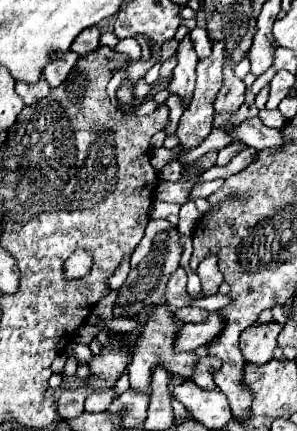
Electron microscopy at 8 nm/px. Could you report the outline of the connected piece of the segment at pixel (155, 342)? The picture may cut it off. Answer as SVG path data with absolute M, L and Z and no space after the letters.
M160 304L152 310L150 318L148 318L148 324L144 328L144 332L140 334L138 338L138 344L134 348L134 358L132 358L132 364L128 366L128 376L130 376L130 386L140 390L140 392L150 392L150 376L152 376L152 370L158 366L158 364L164 364L166 370L170 374L178 374L182 378L190 378L192 376L192 368L194 364L198 362L198 356L194 352L182 352L182 354L176 354L172 350L172 344L174 344L174 336L178 332L178 328L182 326L182 322L178 322L174 318L174 314L168 310L166 304Z

